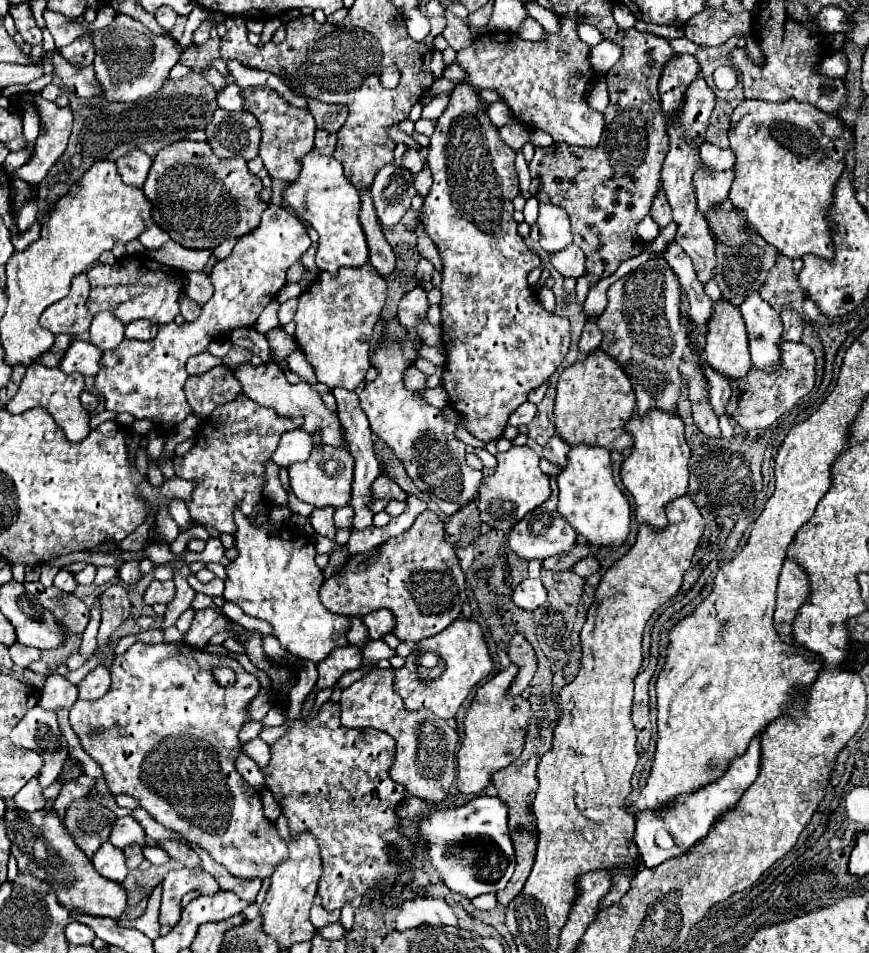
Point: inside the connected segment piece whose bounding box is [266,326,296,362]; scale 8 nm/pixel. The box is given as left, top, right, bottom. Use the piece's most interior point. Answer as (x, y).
(282, 344)

